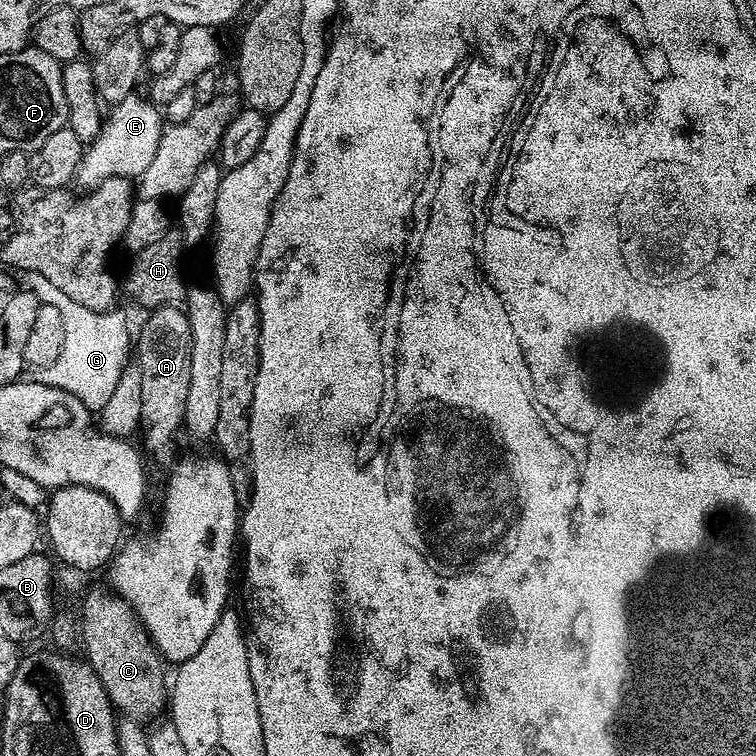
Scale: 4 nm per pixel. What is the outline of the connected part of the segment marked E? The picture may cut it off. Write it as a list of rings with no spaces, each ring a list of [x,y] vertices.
[[[133,94],[122,98],[122,102],[111,105],[109,112],[112,113],[109,116],[107,113],[106,119],[100,125],[98,138],[85,147],[80,169],[76,171],[75,183],[81,184],[81,189],[91,190],[98,187],[106,178],[114,178],[115,176],[138,178],[144,173],[146,166],[150,166],[151,160],[154,159],[154,153],[158,150],[162,131],[162,112],[157,105],[152,103],[151,99],[144,97],[143,100],[140,94]]]

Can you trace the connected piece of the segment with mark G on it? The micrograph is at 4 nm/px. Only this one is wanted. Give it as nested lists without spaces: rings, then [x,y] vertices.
[[[25,272],[22,279],[23,287],[33,292],[41,302],[62,310],[62,326],[66,326],[66,342],[62,342],[62,354],[58,354],[58,362],[54,362],[49,368],[35,369],[35,383],[66,390],[90,410],[104,408],[106,402],[110,402],[110,394],[114,394],[114,386],[118,386],[130,360],[127,318],[120,310],[95,312],[74,302],[74,298],[69,298],[64,291],[58,290],[58,286],[54,286],[54,282],[46,278],[46,274]]]

